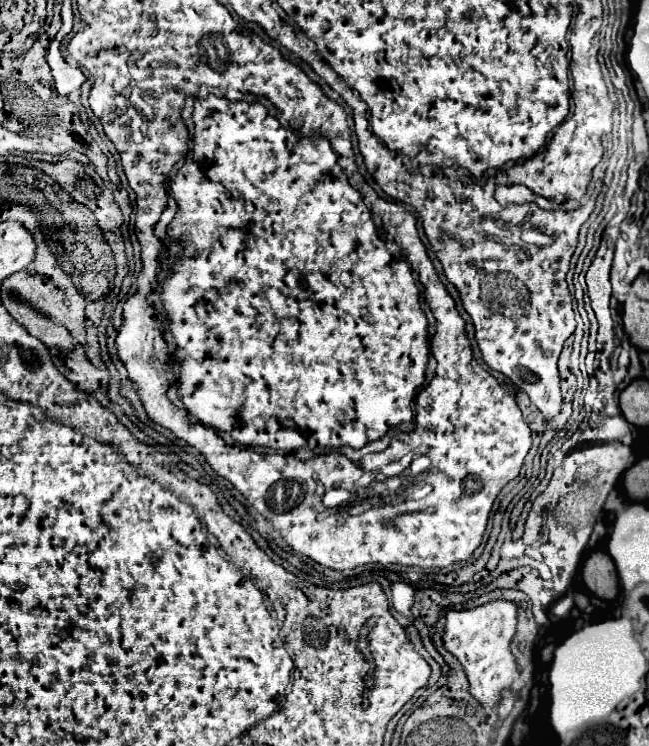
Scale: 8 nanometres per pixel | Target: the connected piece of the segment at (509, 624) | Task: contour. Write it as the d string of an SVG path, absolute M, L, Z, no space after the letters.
M497 600L473 610L449 610L445 628L445 648L463 664L469 678L469 692L485 706L495 708L499 704L499 692L510 691L519 676L518 665L511 654L509 642L517 626L517 606L513 602Z

